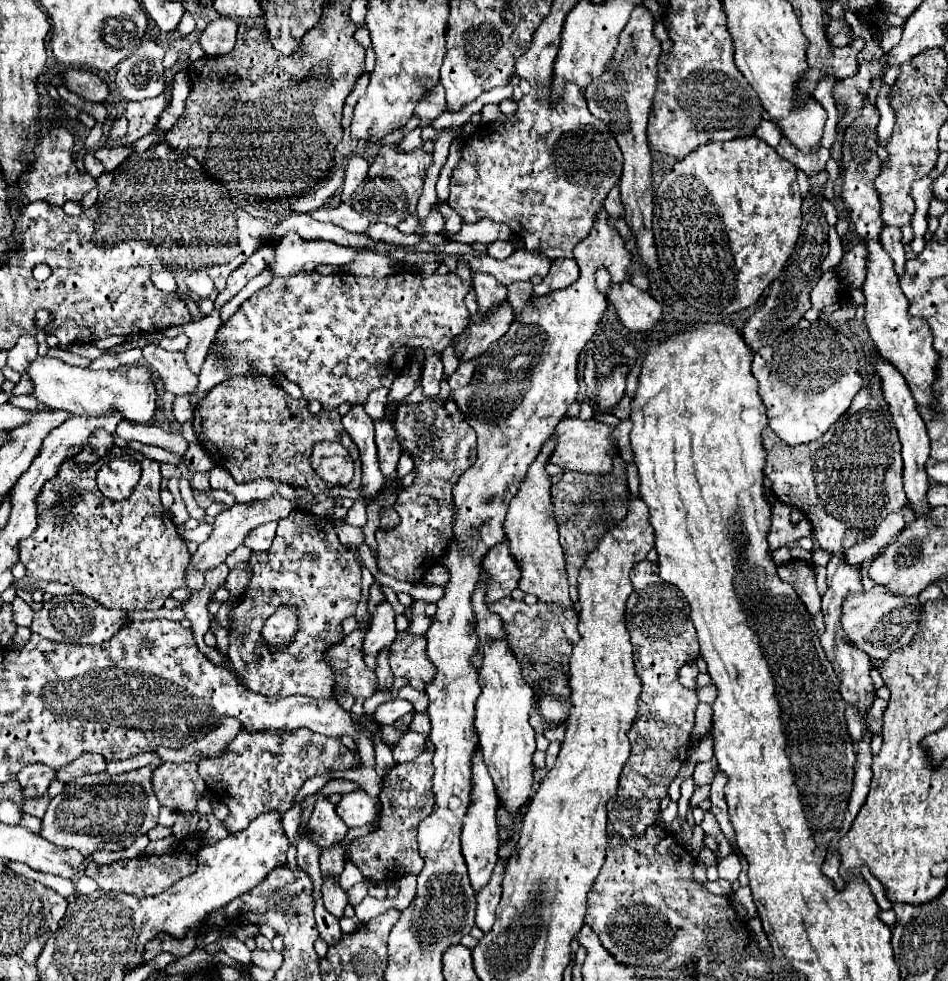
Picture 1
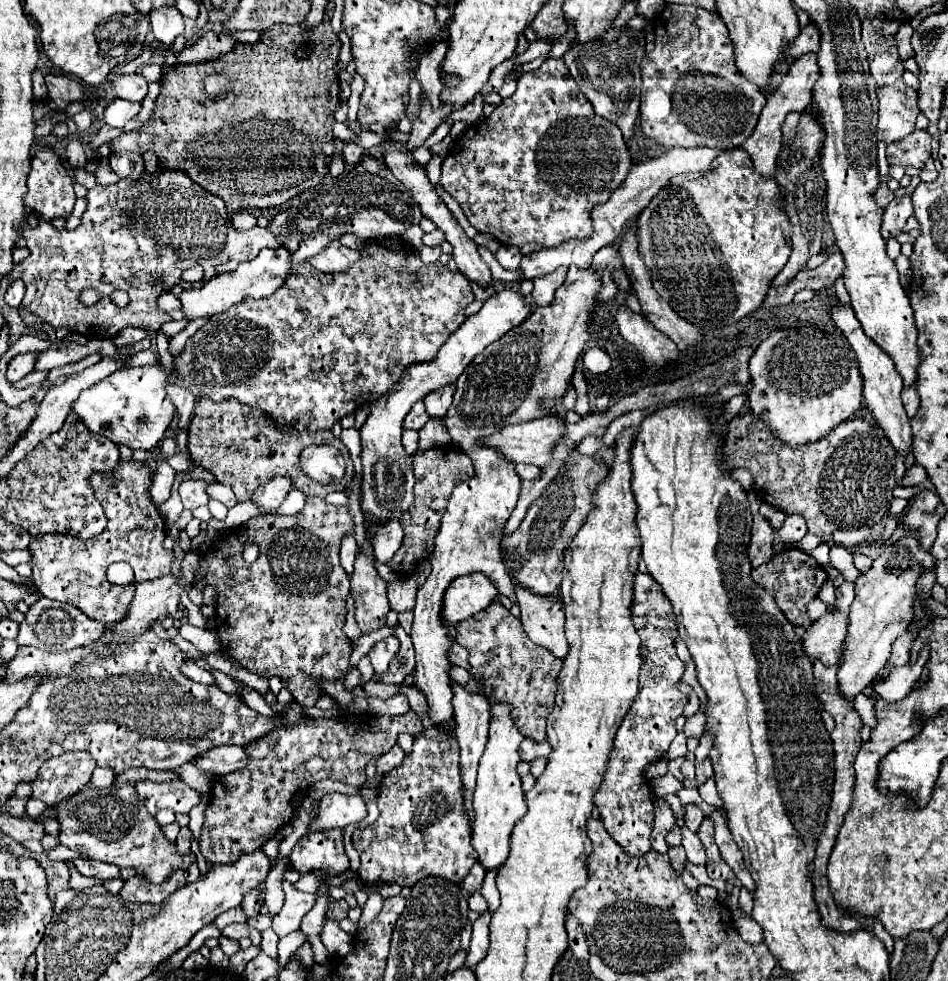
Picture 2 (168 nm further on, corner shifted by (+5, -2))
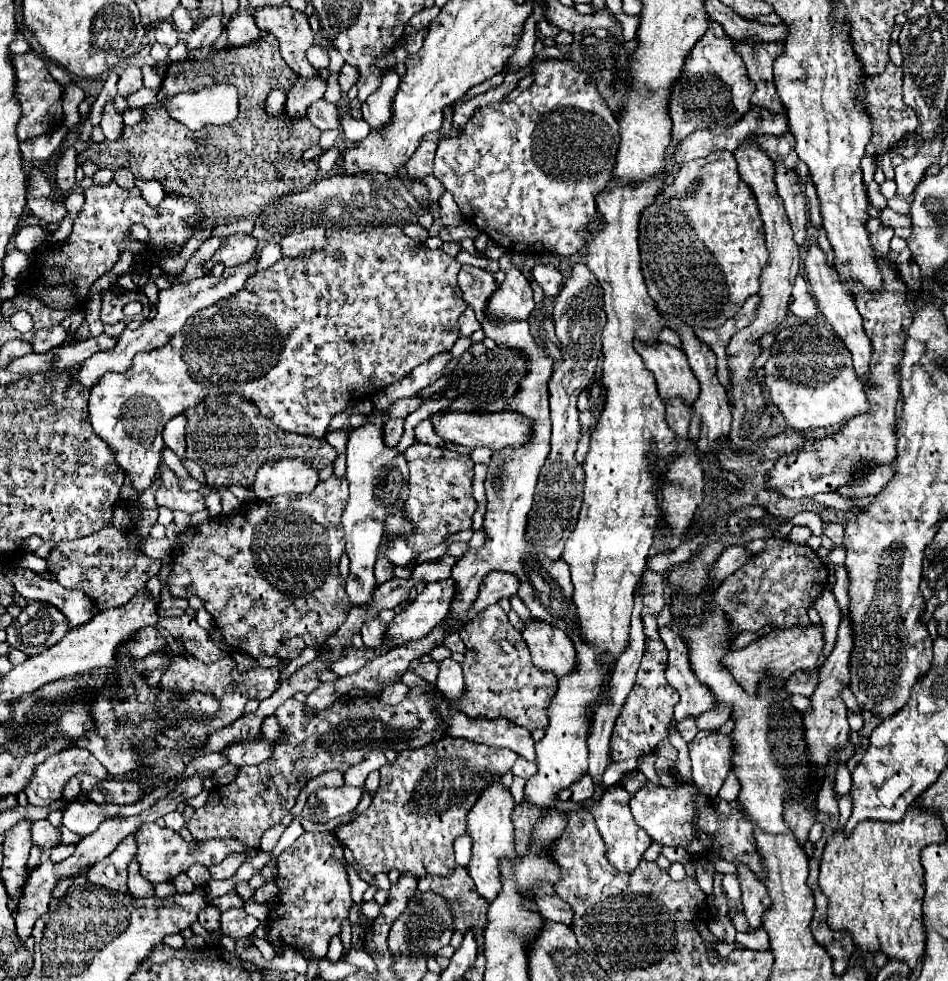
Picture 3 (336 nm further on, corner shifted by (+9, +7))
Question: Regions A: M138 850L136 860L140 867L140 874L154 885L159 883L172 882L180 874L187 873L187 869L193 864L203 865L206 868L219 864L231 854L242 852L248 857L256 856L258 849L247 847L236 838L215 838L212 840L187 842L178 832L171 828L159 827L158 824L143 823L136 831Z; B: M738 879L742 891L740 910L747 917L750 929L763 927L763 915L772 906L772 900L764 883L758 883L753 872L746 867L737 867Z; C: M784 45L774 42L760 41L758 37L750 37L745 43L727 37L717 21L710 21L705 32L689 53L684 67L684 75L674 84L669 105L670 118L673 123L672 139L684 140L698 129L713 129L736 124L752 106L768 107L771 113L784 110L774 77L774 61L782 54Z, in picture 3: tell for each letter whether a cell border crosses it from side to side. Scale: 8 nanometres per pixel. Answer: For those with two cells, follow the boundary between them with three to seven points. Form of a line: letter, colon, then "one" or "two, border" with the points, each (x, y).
A: one
B: one
C: two, border (730, 38), (746, 77), (753, 85), (749, 98), (752, 105)

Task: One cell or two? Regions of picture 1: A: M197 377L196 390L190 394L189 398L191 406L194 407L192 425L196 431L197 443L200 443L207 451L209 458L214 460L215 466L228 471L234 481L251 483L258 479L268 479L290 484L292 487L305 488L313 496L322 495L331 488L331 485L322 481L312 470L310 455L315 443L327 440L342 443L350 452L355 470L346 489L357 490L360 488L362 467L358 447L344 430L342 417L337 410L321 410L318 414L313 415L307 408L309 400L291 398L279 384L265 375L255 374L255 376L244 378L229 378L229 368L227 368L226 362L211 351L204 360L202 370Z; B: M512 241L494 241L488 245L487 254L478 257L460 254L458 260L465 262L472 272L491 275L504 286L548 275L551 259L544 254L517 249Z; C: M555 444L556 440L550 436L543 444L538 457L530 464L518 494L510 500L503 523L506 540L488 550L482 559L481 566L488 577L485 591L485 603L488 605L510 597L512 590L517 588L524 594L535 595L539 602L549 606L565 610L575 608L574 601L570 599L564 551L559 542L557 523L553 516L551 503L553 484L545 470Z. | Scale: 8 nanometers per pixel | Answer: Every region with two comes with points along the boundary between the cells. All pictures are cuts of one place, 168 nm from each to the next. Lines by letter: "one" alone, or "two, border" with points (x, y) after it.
A: two, border (228, 378), (219, 382), (194, 407)
B: two, border (517, 249), (503, 258), (486, 254)
C: two, border (506, 539), (509, 553), (516, 561), (518, 567), (517, 587)

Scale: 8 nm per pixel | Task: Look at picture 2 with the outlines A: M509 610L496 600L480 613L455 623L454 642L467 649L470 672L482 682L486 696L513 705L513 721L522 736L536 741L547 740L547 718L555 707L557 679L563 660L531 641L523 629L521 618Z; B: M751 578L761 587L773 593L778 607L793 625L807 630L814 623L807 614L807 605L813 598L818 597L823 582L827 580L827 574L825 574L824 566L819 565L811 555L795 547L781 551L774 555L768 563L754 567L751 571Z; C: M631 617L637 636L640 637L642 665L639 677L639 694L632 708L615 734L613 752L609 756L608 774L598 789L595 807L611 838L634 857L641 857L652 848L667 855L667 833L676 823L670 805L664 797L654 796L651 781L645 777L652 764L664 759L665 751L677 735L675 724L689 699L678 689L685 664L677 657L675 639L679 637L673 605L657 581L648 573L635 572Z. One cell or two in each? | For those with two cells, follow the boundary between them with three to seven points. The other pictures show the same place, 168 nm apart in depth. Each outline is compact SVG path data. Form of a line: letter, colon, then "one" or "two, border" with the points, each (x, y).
A: one
B: one
C: two, border (655, 796), (652, 807), (653, 824), (648, 835), (652, 847)

